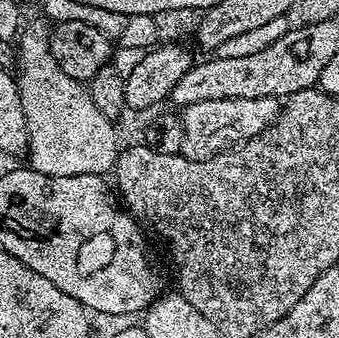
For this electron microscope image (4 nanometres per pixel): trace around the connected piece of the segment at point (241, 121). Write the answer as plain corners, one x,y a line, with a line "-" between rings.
275,97
224,98
216,102
196,102
181,109
180,119
184,128
180,155
189,160
207,160
219,156
253,136
259,136
278,117
280,104

